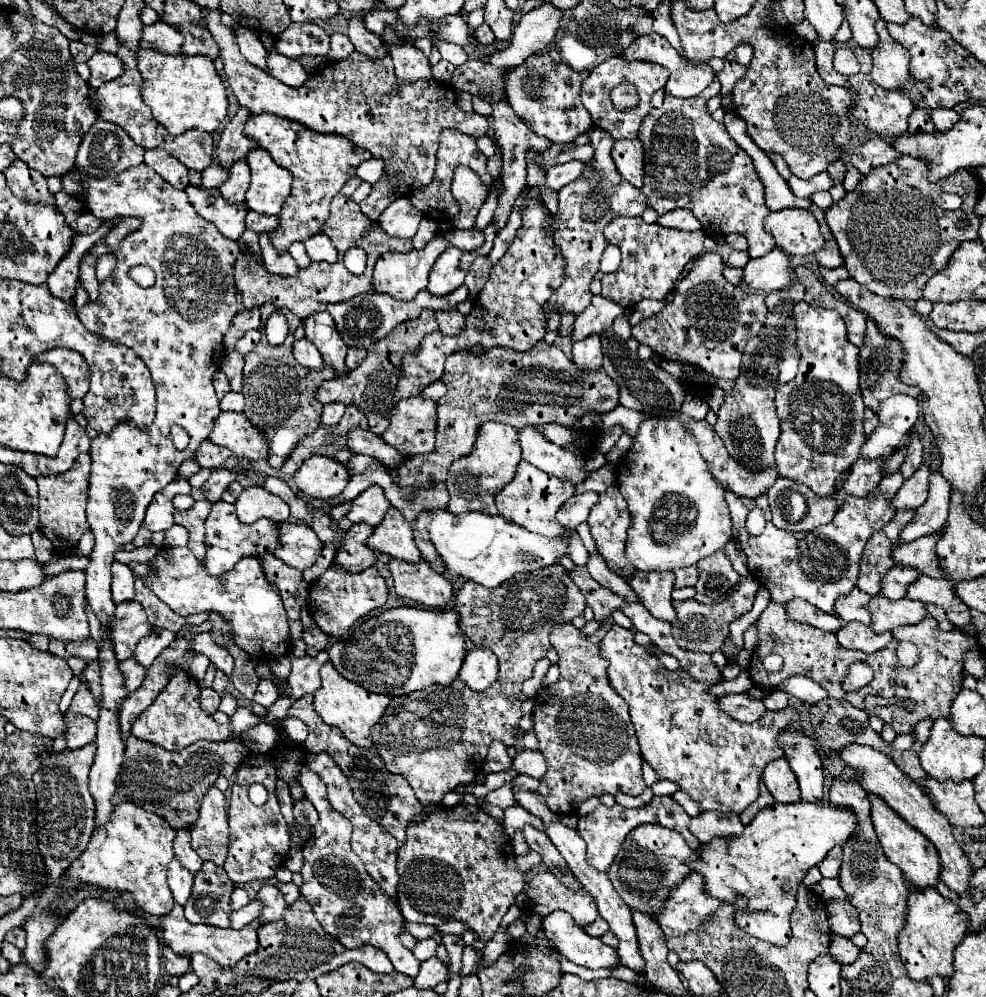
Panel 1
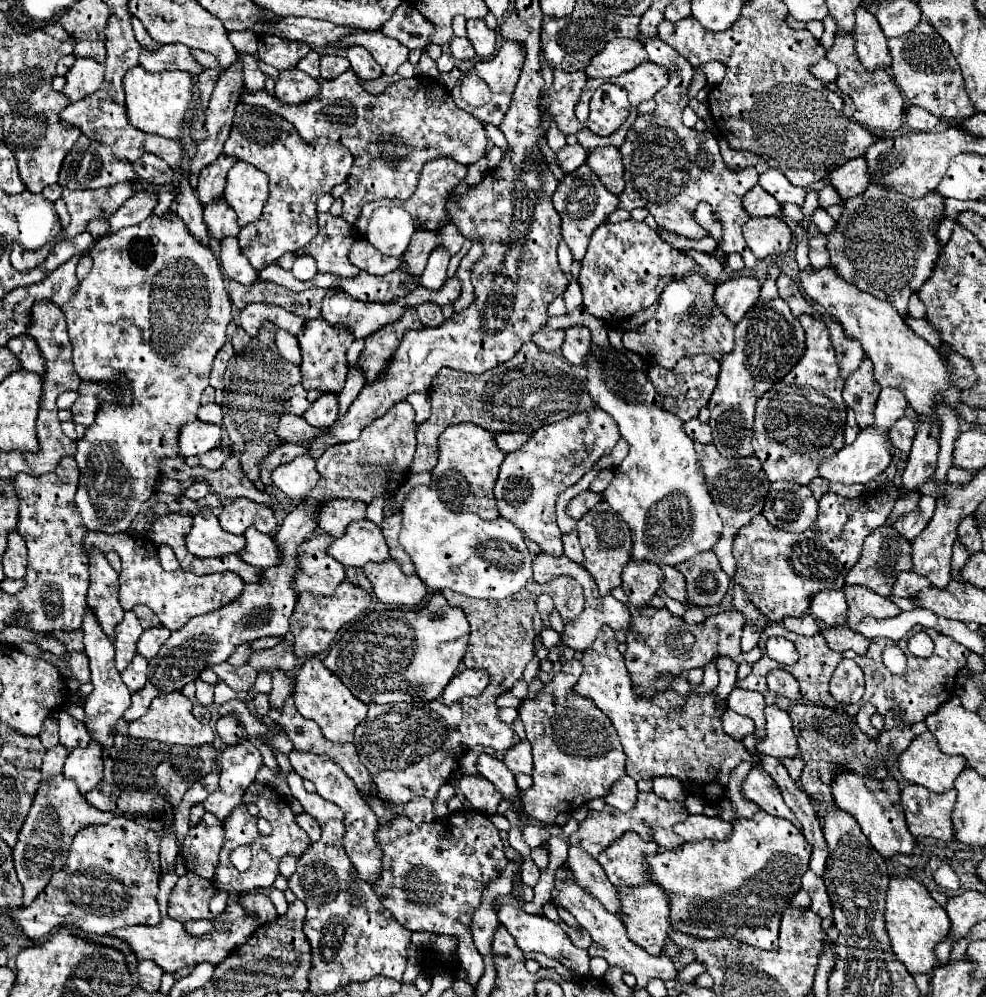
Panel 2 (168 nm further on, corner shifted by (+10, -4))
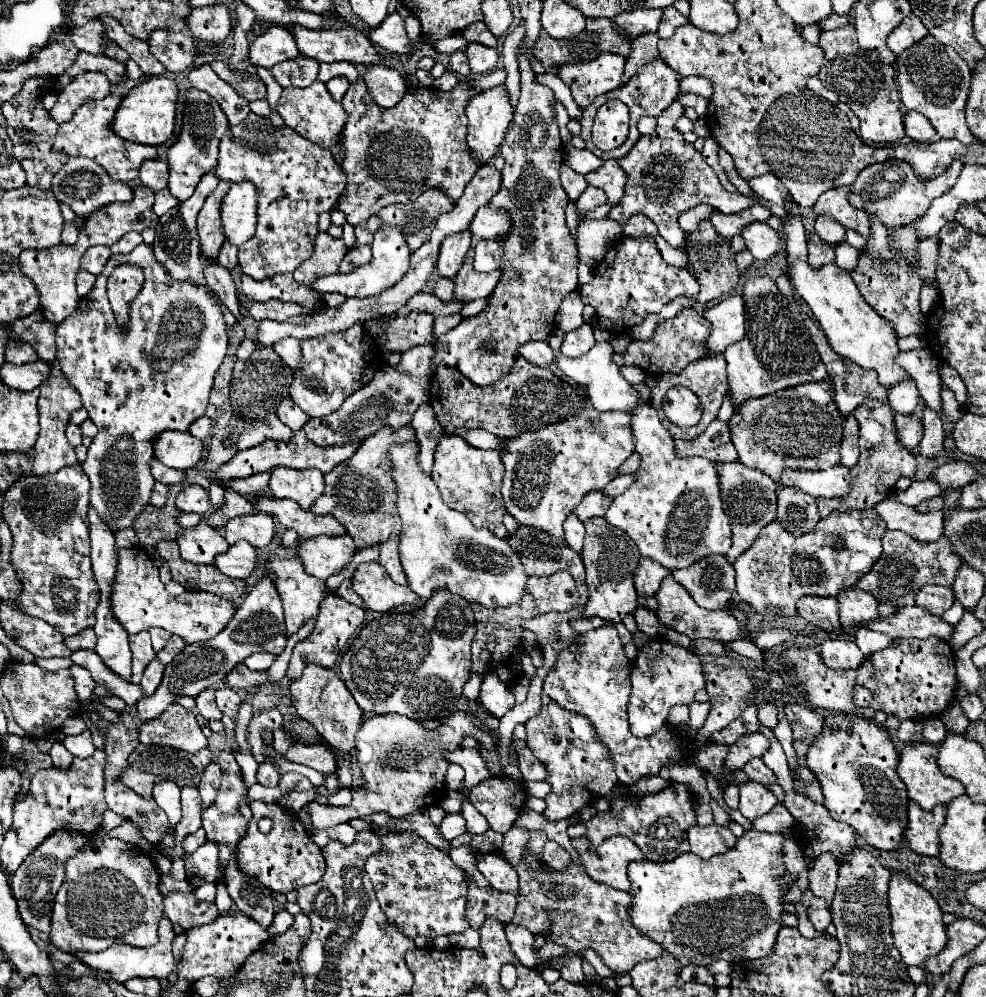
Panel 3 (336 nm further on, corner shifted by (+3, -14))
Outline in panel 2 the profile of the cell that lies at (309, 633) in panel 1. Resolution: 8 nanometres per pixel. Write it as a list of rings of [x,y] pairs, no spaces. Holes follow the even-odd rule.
[[[288,632],[276,648],[252,652],[248,658],[248,664],[258,672],[260,670],[284,670],[284,672],[294,670],[298,664],[298,658],[292,650],[292,644],[294,644],[294,636]]]

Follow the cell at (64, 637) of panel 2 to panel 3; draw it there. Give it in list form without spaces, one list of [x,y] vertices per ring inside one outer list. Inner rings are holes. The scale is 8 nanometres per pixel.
[[[87,628],[85,632],[77,634],[77,636],[69,636],[65,638],[65,646],[75,652],[75,650],[95,650],[97,644],[97,636],[93,632],[93,628]]]

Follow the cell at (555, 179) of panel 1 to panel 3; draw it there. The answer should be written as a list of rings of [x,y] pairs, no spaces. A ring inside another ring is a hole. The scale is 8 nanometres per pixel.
[[[567,146],[567,160],[565,160],[577,174],[589,174],[593,170],[597,170],[603,160],[599,156],[595,156],[593,152],[589,150],[577,150],[573,146]]]

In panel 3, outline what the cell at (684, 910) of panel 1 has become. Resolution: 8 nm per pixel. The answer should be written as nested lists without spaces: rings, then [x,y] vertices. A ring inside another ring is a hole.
[[[523,856],[523,860],[529,862],[529,866],[525,866],[525,862],[517,866],[521,898],[513,918],[515,924],[525,926],[535,934],[543,932],[577,954],[583,954],[585,948],[593,948],[603,962],[619,974],[629,972],[637,962],[661,956],[663,946],[633,926],[629,914],[633,896],[629,896],[629,892],[593,882],[577,864],[571,864],[565,872],[557,872],[541,864],[535,856]]]

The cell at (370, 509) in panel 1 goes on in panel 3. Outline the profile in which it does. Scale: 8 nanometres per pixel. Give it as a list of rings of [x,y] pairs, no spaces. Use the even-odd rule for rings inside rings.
[[[261,494],[257,500],[257,510],[267,512],[279,520],[285,528],[293,528],[303,540],[315,536],[343,536],[345,526],[335,516],[317,516],[309,510],[301,510],[301,506],[293,500],[277,500],[269,494]]]

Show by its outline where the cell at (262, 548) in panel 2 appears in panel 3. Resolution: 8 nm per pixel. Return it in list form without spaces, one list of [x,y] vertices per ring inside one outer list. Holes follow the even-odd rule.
[[[241,540],[231,546],[229,552],[217,556],[215,566],[231,578],[249,578],[259,568],[257,548],[247,540]]]

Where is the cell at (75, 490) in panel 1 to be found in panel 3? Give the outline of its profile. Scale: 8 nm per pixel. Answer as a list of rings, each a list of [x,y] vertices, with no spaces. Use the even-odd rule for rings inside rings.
[[[79,464],[61,468],[49,476],[23,476],[5,492],[3,518],[13,534],[11,560],[17,568],[19,580],[23,582],[23,596],[19,596],[18,606],[29,616],[41,618],[63,636],[75,636],[95,624],[95,608],[99,600],[99,588],[91,570],[89,560],[89,478],[83,474]]]

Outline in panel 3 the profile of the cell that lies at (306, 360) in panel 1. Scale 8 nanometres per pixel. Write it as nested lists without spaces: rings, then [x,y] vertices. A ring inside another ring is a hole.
[[[285,338],[285,340],[279,340],[273,348],[283,358],[283,362],[289,364],[291,368],[297,368],[301,364],[301,346],[299,346],[299,340]]]

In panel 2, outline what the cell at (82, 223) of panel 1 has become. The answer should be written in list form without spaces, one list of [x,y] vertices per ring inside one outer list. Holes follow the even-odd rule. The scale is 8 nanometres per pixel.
[[[92,220],[90,224],[88,224],[88,232],[98,240],[98,238],[102,238],[102,236],[108,236],[112,230],[110,230],[110,224],[106,222],[106,220]]]

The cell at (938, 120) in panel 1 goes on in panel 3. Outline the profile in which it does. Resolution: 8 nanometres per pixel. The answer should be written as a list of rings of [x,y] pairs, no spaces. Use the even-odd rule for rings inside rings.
[[[907,112],[905,114],[905,132],[915,142],[931,142],[937,136],[937,130],[919,112]]]

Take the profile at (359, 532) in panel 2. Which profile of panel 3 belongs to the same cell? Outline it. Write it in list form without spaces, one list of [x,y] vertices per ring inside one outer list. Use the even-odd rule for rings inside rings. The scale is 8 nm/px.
[[[319,536],[313,540],[303,540],[299,544],[299,556],[305,560],[305,570],[317,578],[329,578],[333,574],[339,574],[345,570],[345,566],[351,562],[355,556],[357,546],[351,536],[341,536],[341,538],[329,538],[329,536]]]

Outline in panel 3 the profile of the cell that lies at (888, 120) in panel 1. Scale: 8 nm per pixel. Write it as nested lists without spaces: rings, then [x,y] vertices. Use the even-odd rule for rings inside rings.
[[[851,24],[823,32],[819,46],[825,50],[825,64],[819,70],[819,78],[829,90],[835,90],[839,100],[845,102],[861,120],[861,138],[865,142],[897,144],[905,136],[905,124],[893,68],[881,64],[871,52],[861,52],[861,48],[857,48],[855,28],[851,28]]]

